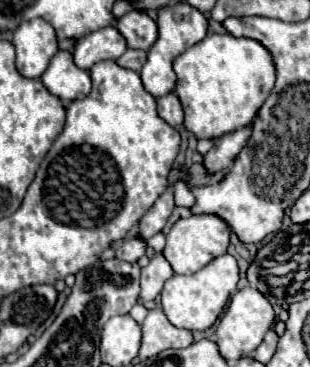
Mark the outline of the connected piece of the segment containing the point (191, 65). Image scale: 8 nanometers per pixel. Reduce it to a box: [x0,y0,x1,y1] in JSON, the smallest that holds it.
[174,34,276,138]

